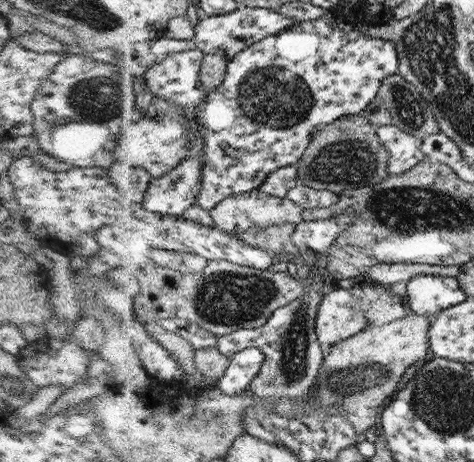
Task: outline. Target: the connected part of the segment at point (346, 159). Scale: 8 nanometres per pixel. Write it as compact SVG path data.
M362 114L342 117L317 130L299 167L301 184L341 194L348 189L361 189L385 180L390 175L390 153L375 131L371 120Z

